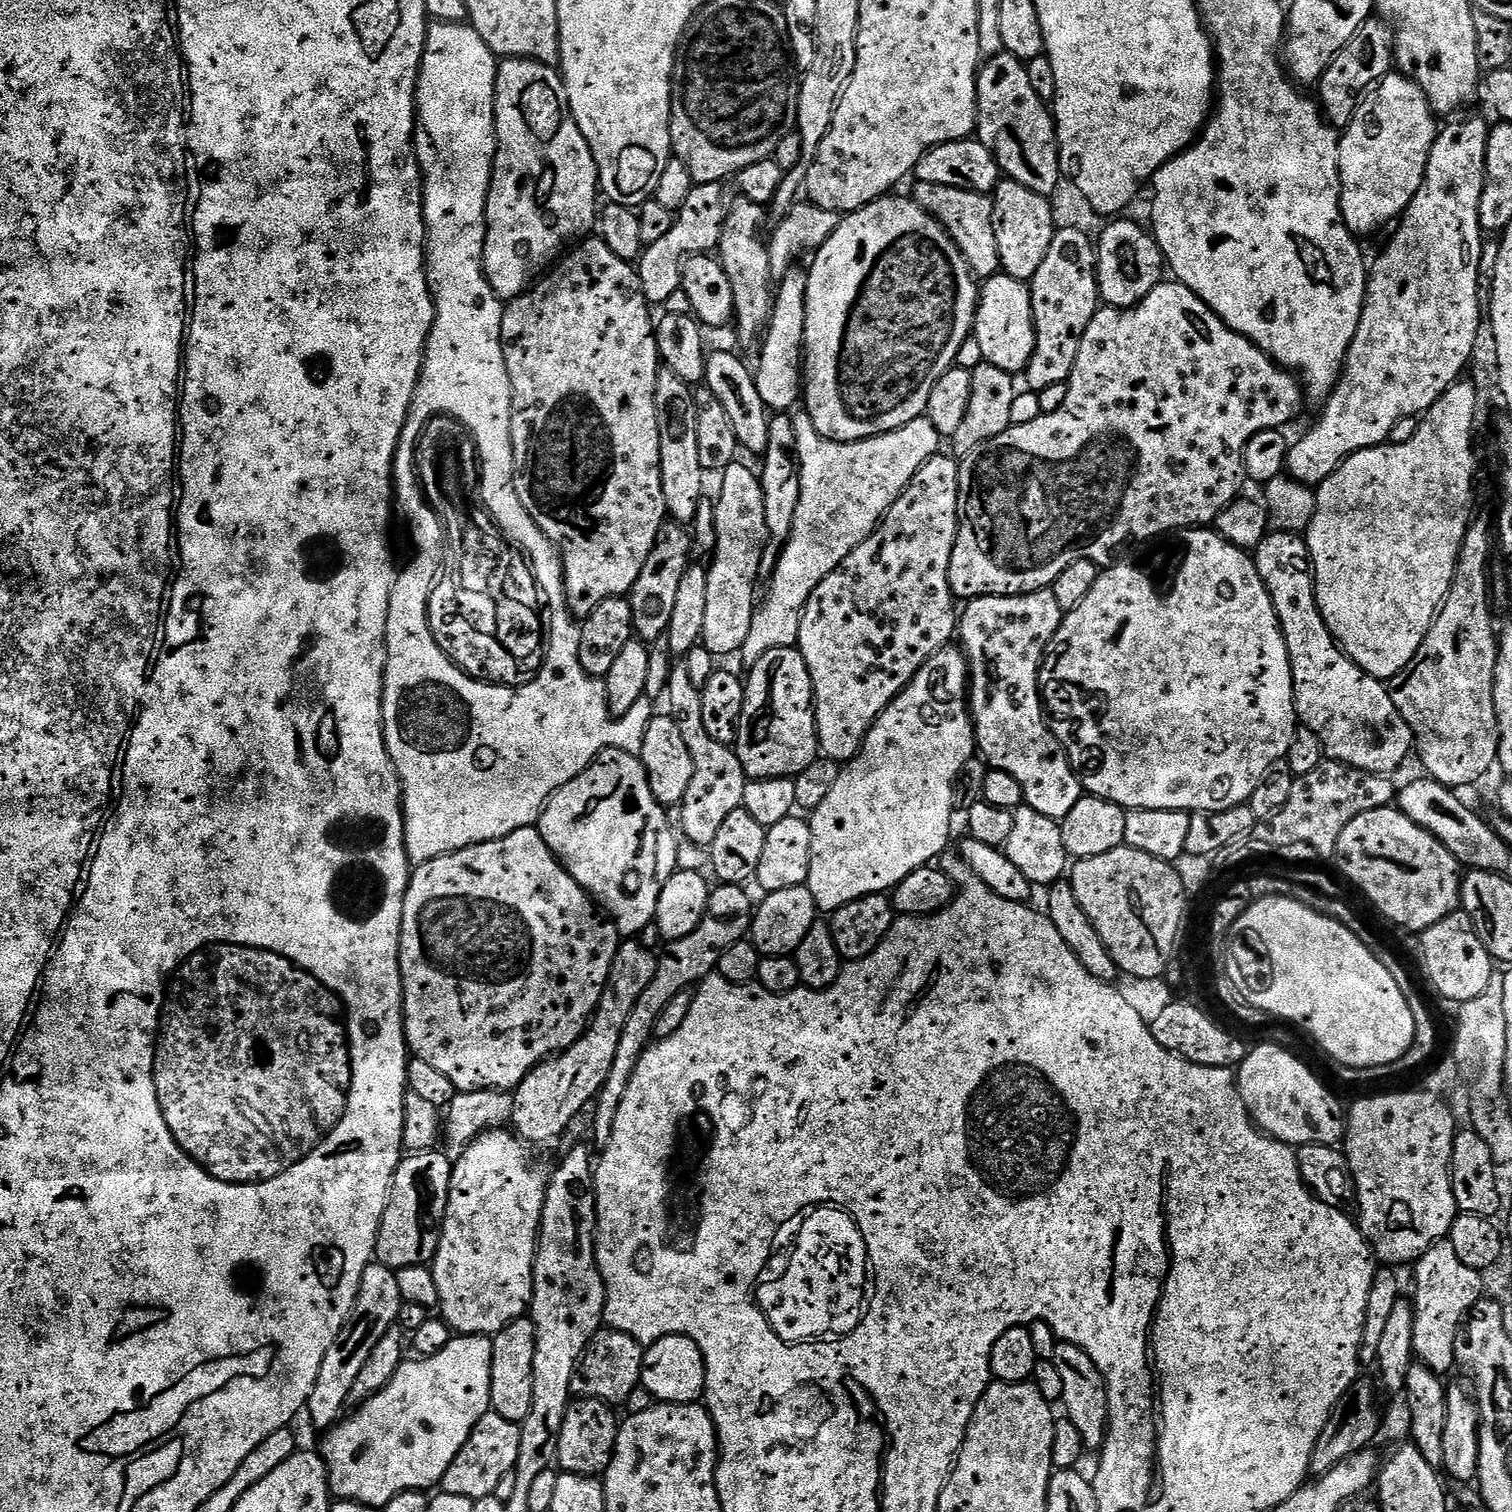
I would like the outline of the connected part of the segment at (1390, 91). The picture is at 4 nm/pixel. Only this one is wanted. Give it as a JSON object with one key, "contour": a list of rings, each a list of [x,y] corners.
{"contour":[[[1396,70],[1382,77],[1380,83],[1361,99],[1354,118],[1340,136],[1340,213],[1344,225],[1350,229],[1353,236],[1365,238],[1364,236],[1370,235],[1371,232],[1378,231],[1383,224],[1391,225],[1403,216],[1414,194],[1418,194],[1422,186],[1430,150],[1436,141],[1436,120],[1437,113],[1433,112],[1431,104],[1424,97],[1424,91],[1416,85],[1412,77]]]}

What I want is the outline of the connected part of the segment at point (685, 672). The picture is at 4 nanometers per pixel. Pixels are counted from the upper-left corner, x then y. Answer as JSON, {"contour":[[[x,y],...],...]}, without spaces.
{"contour":[[[680,662],[676,669],[668,676],[668,688],[666,684],[666,700],[672,703],[671,715],[675,716],[680,724],[682,738],[686,738],[686,746],[690,746],[690,758],[694,758],[694,778],[690,778],[690,790],[686,790],[683,804],[679,805],[680,824],[684,827],[683,839],[694,842],[698,845],[711,846],[714,838],[718,834],[718,829],[722,827],[722,822],[726,822],[726,814],[734,814],[734,810],[742,807],[746,786],[749,777],[744,773],[744,767],[740,759],[736,757],[735,751],[729,745],[722,742],[714,742],[710,730],[706,730],[706,722],[702,722],[702,698],[701,689],[694,686],[690,680],[690,670],[687,663]]]}

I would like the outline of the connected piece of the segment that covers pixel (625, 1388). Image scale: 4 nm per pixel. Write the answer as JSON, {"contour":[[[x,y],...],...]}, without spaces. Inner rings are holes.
{"contour":[[[607,1326],[601,1327],[588,1344],[588,1349],[584,1351],[584,1357],[580,1359],[580,1365],[576,1368],[572,1379],[572,1396],[586,1400],[601,1400],[609,1406],[626,1403],[635,1394],[636,1388],[638,1392],[641,1387],[640,1375],[645,1351],[645,1345],[630,1338],[630,1334],[622,1334]]]}

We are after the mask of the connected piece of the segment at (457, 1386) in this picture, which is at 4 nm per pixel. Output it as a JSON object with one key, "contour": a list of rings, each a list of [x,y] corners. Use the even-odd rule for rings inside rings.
{"contour":[[[453,1335],[452,1340],[442,1350],[438,1350],[438,1354],[433,1356],[425,1356],[423,1358],[408,1358],[403,1364],[398,1366],[398,1370],[394,1374],[394,1378],[390,1378],[390,1382],[378,1394],[374,1394],[370,1399],[363,1401],[359,1405],[360,1408],[352,1417],[341,1419],[336,1427],[327,1433],[328,1436],[324,1440],[324,1448],[322,1447],[322,1455],[324,1462],[328,1466],[328,1487],[331,1495],[336,1500],[353,1500],[356,1504],[369,1504],[373,1510],[383,1509],[384,1505],[390,1502],[390,1498],[394,1498],[400,1492],[419,1492],[421,1490],[432,1490],[432,1487],[439,1485],[443,1481],[446,1470],[450,1466],[450,1462],[454,1462],[454,1458],[458,1454],[458,1450],[462,1450],[462,1446],[466,1446],[466,1442],[470,1438],[470,1434],[477,1424],[492,1407],[492,1399],[490,1398],[490,1366],[492,1365],[492,1341],[487,1336],[461,1336]]]}

